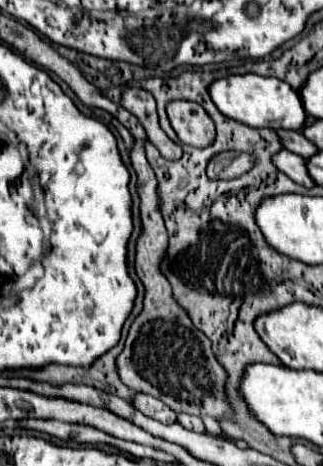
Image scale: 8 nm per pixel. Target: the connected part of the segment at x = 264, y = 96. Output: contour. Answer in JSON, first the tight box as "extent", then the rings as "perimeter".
{"extent":[209,73,307,131],"perimeter":[[[255,73],[247,75],[231,75],[225,79],[217,79],[209,87],[211,99],[217,105],[217,109],[249,127],[271,127],[271,129],[293,129],[301,131],[307,119],[301,95],[285,81],[275,77],[261,77]]]}

